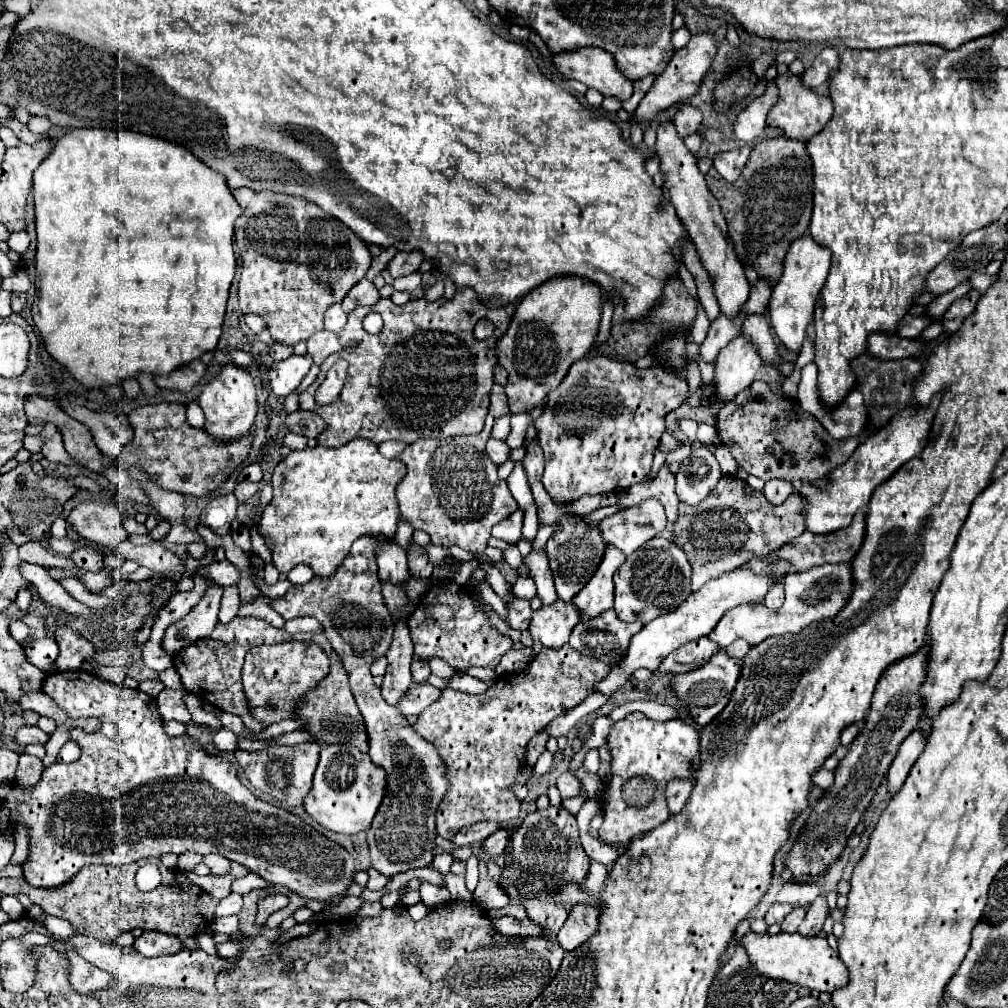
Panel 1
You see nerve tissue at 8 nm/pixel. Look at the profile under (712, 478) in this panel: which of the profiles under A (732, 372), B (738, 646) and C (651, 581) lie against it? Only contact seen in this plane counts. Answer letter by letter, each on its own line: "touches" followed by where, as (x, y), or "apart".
A: apart
B: apart
C: apart

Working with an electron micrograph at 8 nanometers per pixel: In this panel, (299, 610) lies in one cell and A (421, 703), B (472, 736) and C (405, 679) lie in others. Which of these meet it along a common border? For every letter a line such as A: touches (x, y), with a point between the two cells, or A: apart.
A: touches (401, 711)
B: touches (445, 774)
C: touches (392, 633)

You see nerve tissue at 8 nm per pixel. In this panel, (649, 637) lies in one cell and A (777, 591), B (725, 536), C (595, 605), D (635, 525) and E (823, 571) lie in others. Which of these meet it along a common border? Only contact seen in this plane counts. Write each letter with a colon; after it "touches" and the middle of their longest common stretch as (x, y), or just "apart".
A: touches (769, 590)
B: touches (718, 576)
C: apart
D: apart
E: touches (730, 610)

